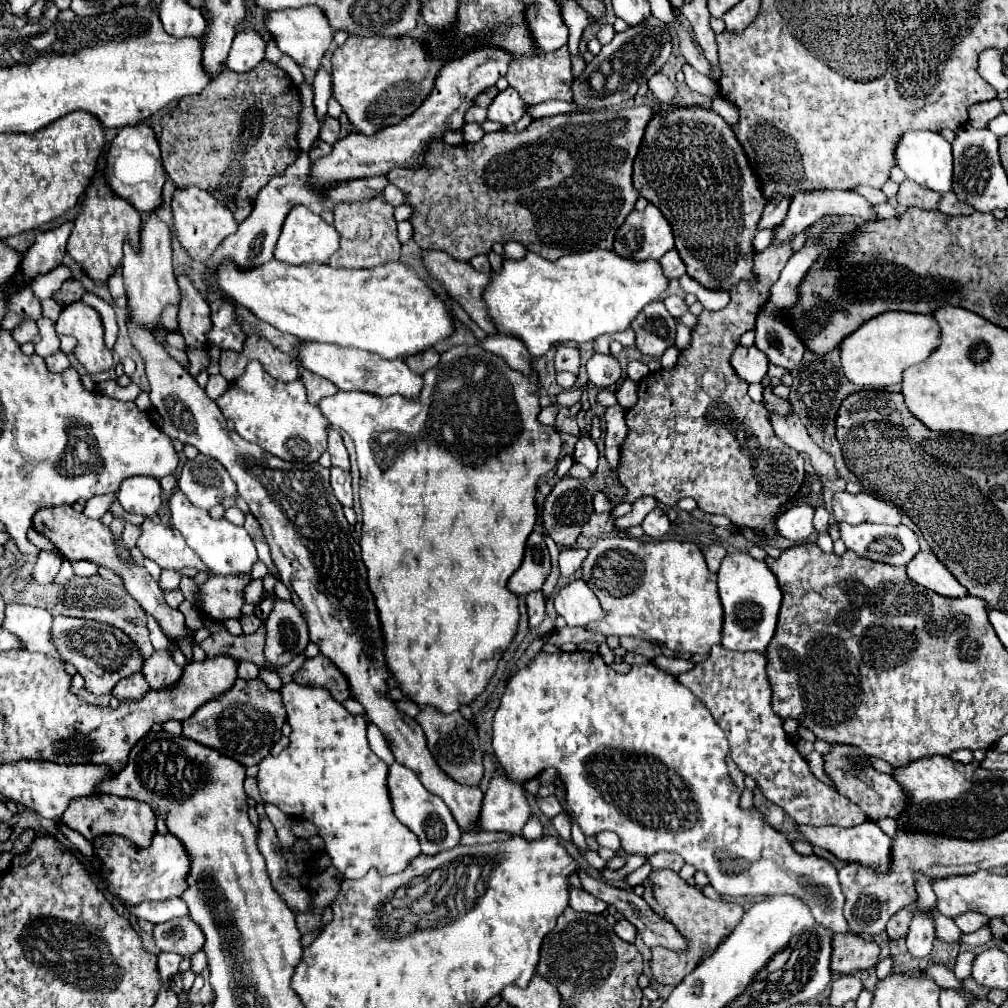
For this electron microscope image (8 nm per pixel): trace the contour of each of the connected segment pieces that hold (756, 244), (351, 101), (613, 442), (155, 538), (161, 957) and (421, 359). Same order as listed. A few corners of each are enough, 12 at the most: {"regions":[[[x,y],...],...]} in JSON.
{"regions":[[[760,230],[753,240],[755,253],[763,251],[772,243],[774,230]],[[348,36],[332,92],[374,134],[434,90],[422,40]],[[612,406],[606,420],[606,460],[616,462],[626,438],[624,408]],[[146,520],[138,548],[160,568],[212,574],[170,524]],[[158,954],[160,978],[168,982],[180,970],[180,954]],[[426,350],[408,356],[404,362],[416,374],[438,364],[438,354]]]}

